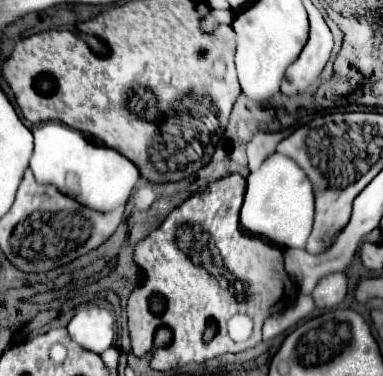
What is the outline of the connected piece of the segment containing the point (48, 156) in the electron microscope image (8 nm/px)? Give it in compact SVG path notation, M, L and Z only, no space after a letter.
M43 123L35 129L35 153L31 157L29 169L33 171L37 183L55 185L61 189L61 193L95 211L123 207L139 179L137 167L127 157L115 149L89 143L79 131L63 123Z

